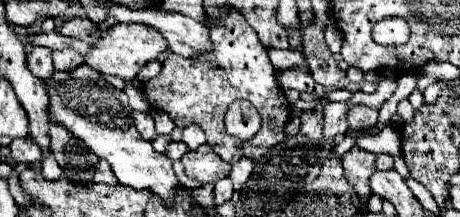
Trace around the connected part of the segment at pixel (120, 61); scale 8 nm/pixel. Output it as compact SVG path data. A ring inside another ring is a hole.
M117 23L111 29L107 29L103 33L103 37L93 45L91 53L85 57L85 63L99 73L117 75L121 79L133 79L133 77L137 77L139 69L147 61L157 59L167 49L169 49L167 41L163 39L163 35L157 29L139 25L139 23Z

